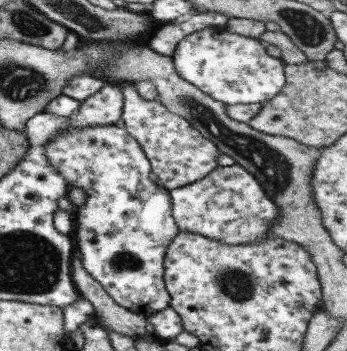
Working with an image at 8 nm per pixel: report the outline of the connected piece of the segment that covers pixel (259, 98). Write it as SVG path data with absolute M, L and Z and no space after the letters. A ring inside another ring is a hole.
M223 26L202 29L185 36L175 47L171 61L179 78L225 106L263 105L275 97L285 83L284 63L279 57L265 52L261 41L226 33Z

